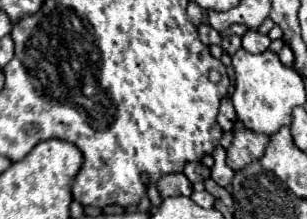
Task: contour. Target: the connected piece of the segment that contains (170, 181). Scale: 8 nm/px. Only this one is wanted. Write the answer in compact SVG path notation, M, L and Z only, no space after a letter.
M175 173L175 175L165 175L163 179L159 179L157 189L163 197L173 197L173 195L185 195L189 197L193 187L191 181L183 175L183 173Z

